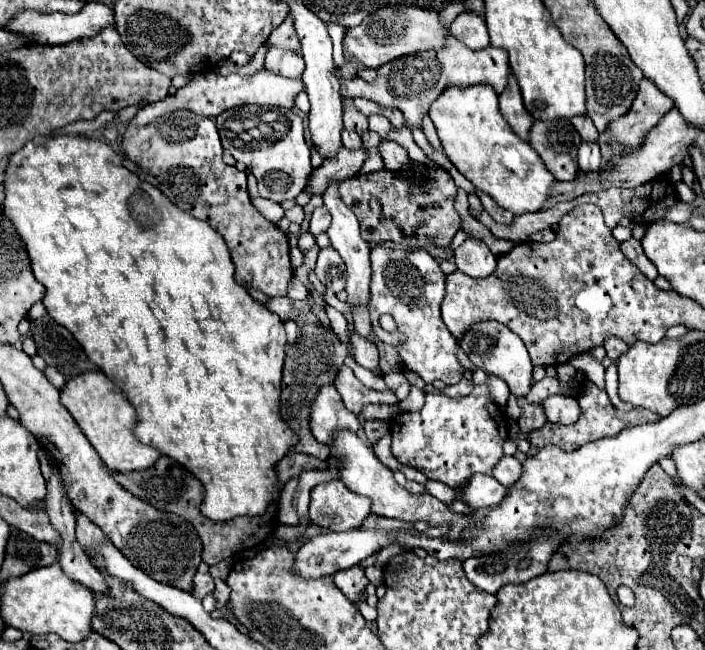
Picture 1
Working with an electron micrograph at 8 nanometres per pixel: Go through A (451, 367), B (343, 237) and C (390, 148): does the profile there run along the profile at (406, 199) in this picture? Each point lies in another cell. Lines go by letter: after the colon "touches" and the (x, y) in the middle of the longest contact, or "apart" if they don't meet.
A: touches (408, 248)
B: touches (352, 212)
C: touches (400, 169)

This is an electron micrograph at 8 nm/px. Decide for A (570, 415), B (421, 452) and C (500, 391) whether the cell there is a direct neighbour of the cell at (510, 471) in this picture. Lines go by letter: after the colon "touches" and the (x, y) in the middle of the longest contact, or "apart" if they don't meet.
A: apart
B: touches (495, 464)
C: apart

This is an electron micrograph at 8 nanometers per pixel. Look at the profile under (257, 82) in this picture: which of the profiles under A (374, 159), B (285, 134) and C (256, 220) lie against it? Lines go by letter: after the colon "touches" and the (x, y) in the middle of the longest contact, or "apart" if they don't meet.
A: apart
B: touches (239, 106)
C: touches (172, 111)

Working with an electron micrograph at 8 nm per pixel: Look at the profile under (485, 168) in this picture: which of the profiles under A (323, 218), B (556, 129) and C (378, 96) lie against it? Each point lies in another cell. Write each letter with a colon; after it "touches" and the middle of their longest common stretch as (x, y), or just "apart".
A: apart
B: touches (542, 160)
C: touches (462, 88)

